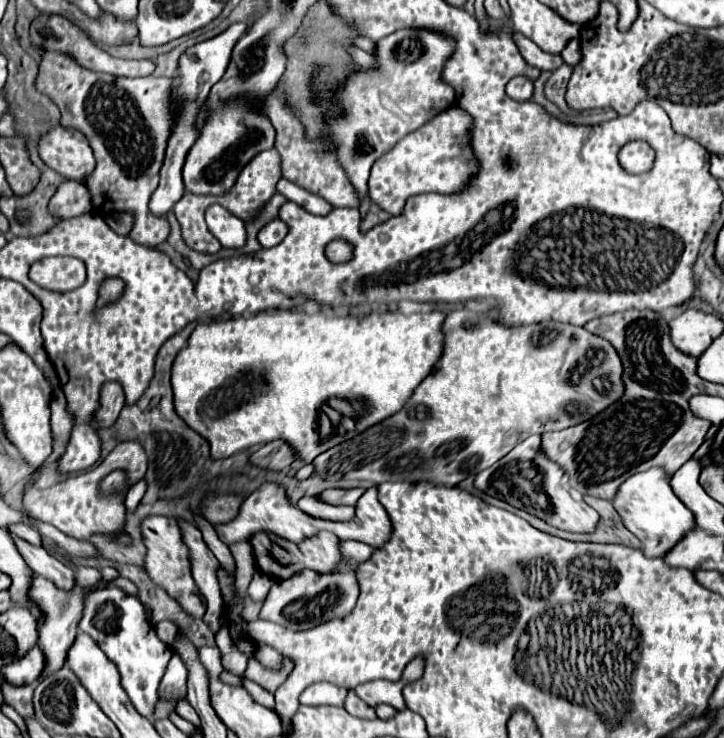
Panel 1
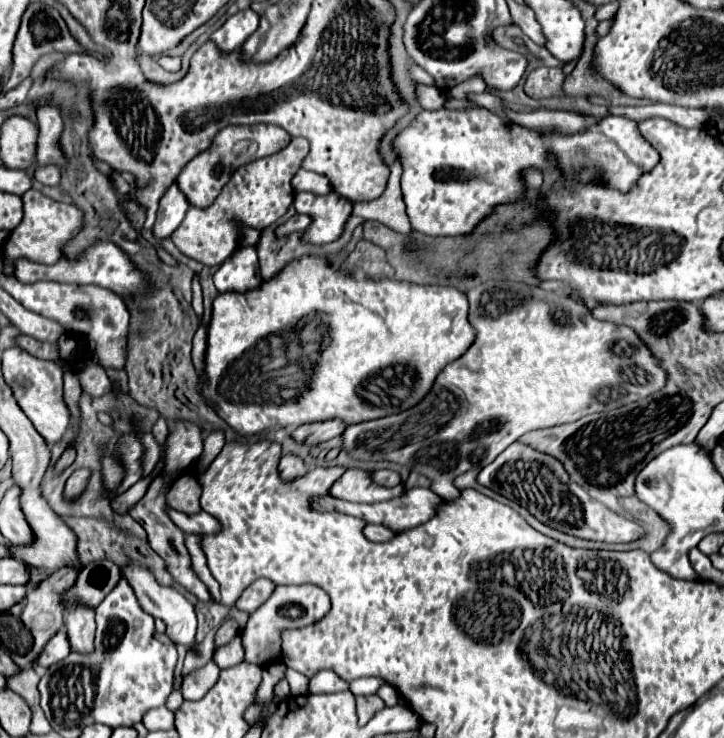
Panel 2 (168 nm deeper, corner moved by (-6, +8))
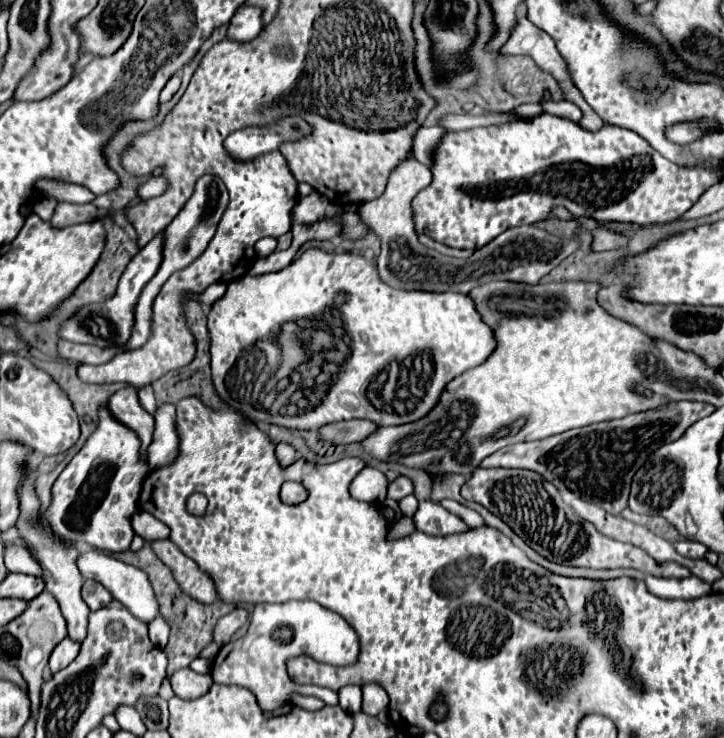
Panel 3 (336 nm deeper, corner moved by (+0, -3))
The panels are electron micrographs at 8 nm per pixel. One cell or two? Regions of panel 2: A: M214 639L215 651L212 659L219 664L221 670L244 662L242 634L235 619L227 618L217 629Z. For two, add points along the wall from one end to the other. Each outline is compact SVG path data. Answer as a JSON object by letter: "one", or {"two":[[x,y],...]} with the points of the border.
{"A":{"two":[[239,631],[225,644],[215,650]]}}

